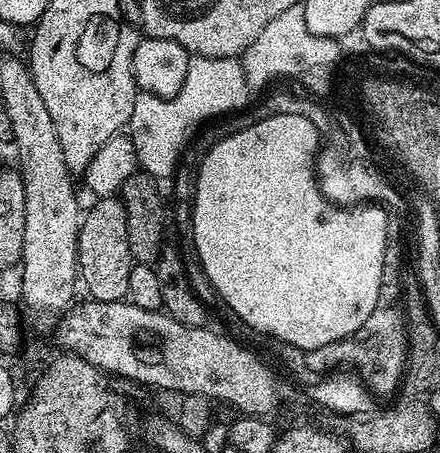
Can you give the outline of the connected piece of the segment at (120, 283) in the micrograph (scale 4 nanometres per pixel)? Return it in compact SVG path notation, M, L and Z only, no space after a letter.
M103 197L86 210L77 238L78 274L94 302L110 303L125 299L128 274L132 267L130 243L127 241L126 210L120 198Z

